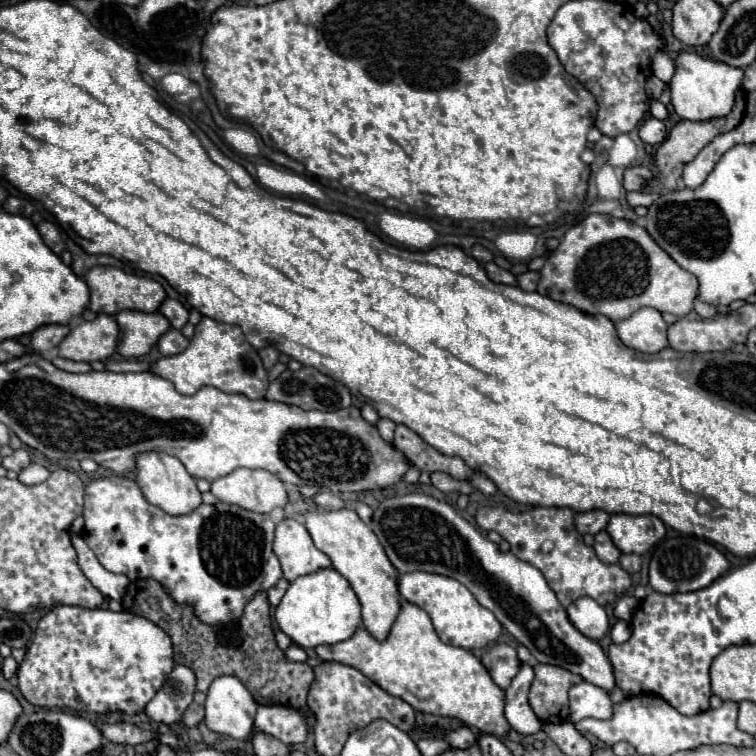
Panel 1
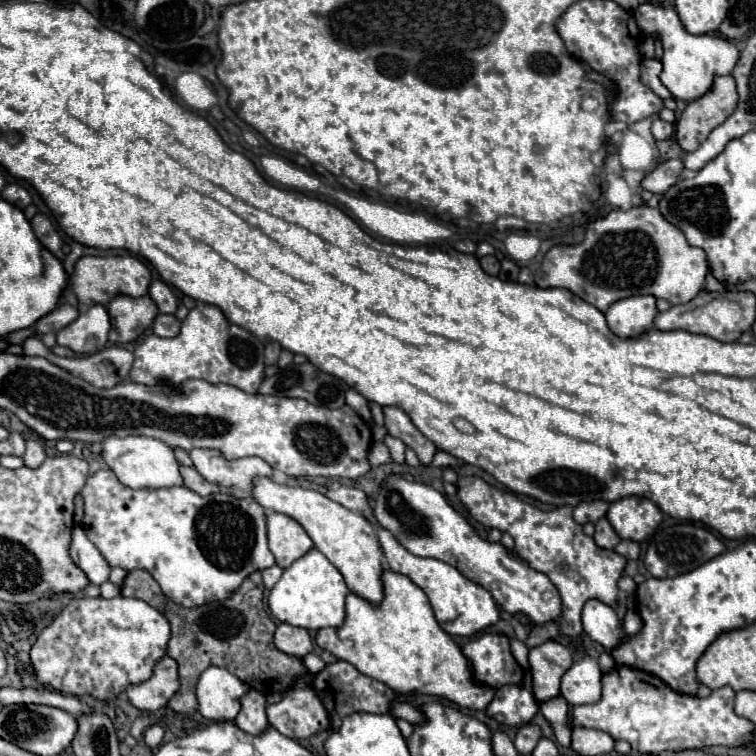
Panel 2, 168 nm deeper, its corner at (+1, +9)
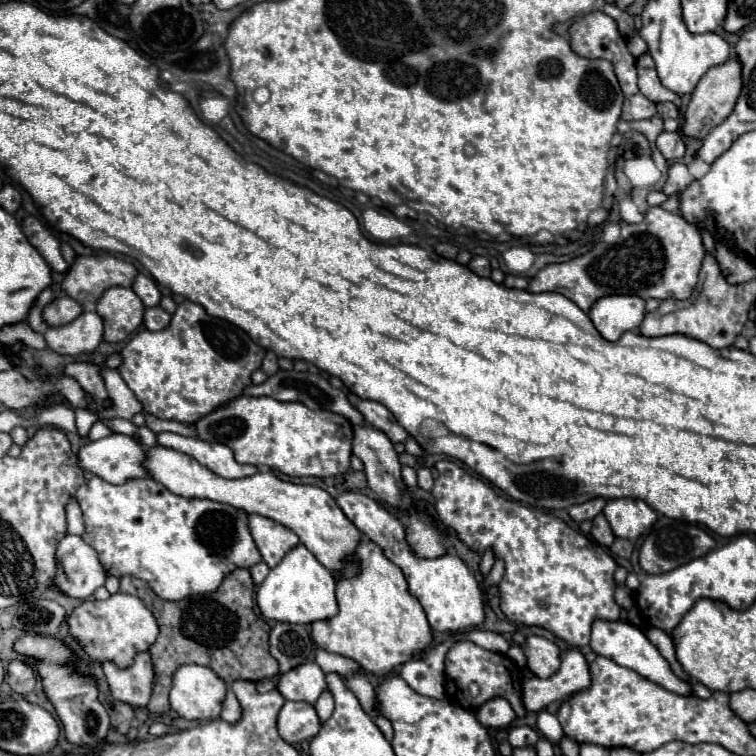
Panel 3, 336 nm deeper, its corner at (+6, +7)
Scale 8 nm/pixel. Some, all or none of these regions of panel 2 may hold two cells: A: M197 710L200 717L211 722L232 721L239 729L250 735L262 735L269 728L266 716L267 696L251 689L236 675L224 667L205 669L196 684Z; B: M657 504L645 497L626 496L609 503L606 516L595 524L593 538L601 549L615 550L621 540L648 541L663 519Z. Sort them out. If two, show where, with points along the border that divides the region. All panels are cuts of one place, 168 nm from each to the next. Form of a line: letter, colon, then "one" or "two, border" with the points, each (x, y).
A: two, border (251, 690), (240, 700), (241, 709), (233, 721)
B: two, border (604, 516), (612, 527), (621, 539)

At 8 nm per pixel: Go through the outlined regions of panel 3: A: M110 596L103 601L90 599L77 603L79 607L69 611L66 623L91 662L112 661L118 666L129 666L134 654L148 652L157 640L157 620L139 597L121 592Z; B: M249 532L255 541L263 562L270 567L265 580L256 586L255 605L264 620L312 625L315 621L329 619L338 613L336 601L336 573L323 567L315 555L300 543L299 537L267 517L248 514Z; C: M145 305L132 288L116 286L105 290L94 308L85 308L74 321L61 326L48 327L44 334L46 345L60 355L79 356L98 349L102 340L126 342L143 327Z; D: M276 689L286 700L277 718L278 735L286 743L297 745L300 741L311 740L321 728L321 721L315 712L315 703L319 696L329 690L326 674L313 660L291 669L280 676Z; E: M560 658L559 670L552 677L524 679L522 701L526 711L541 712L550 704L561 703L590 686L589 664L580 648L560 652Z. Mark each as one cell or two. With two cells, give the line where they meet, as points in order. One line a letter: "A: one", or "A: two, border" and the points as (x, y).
A: one
B: two, border (299, 544), (296, 544), (276, 565), (270, 568)
C: two, border (94, 308), (103, 324), (104, 339)
D: two, border (285, 700), (309, 702), (312, 705)
E: one

